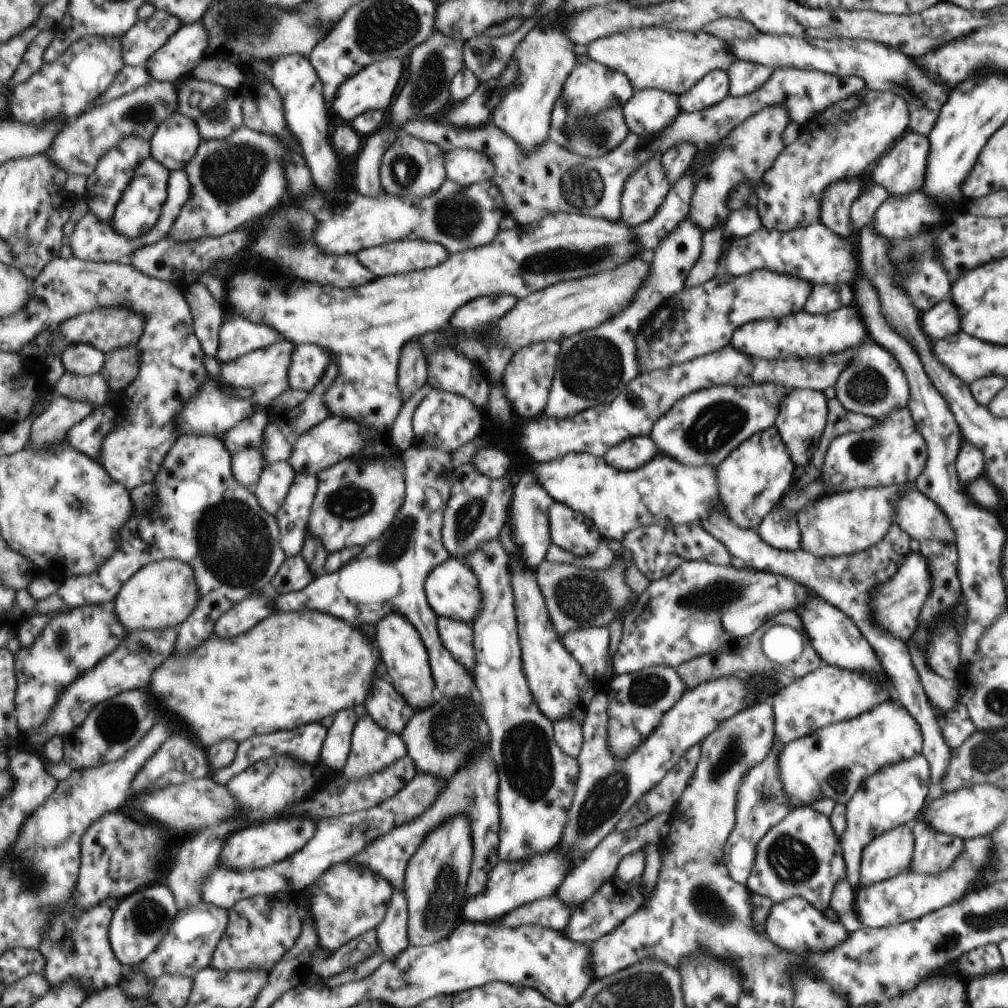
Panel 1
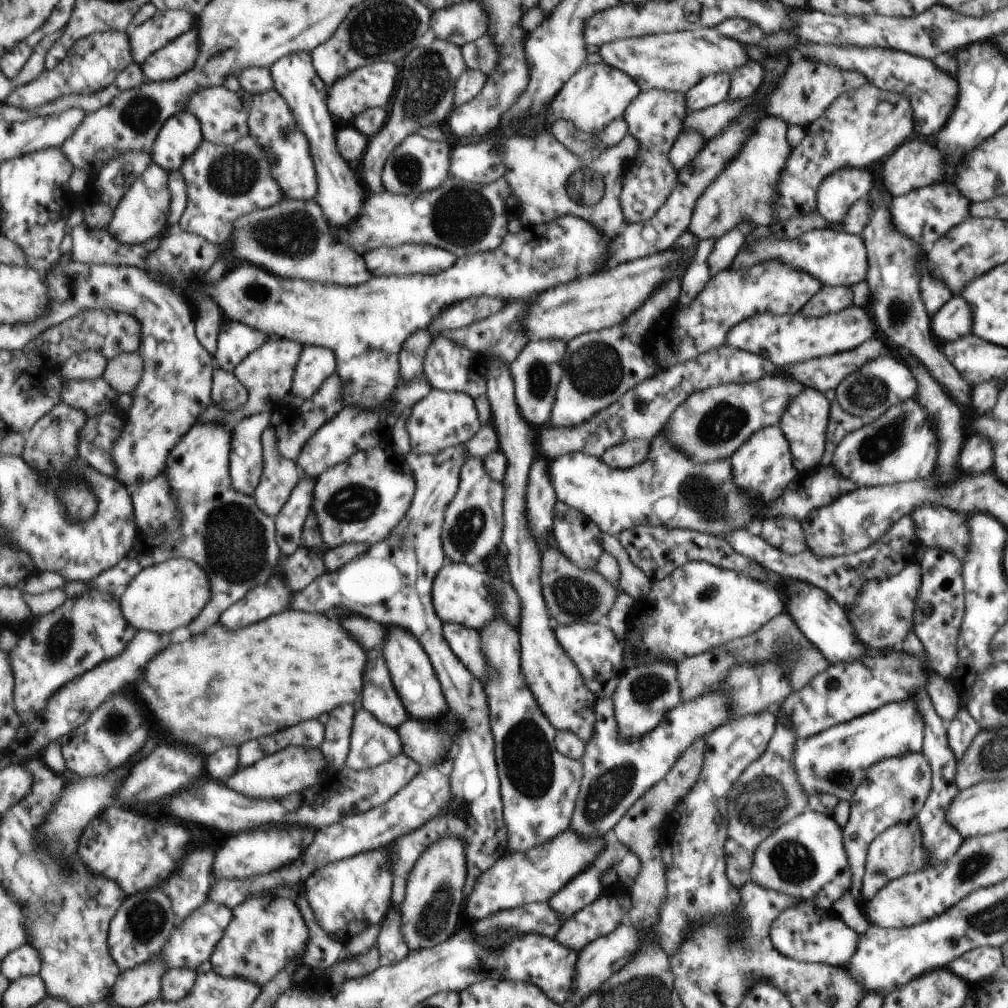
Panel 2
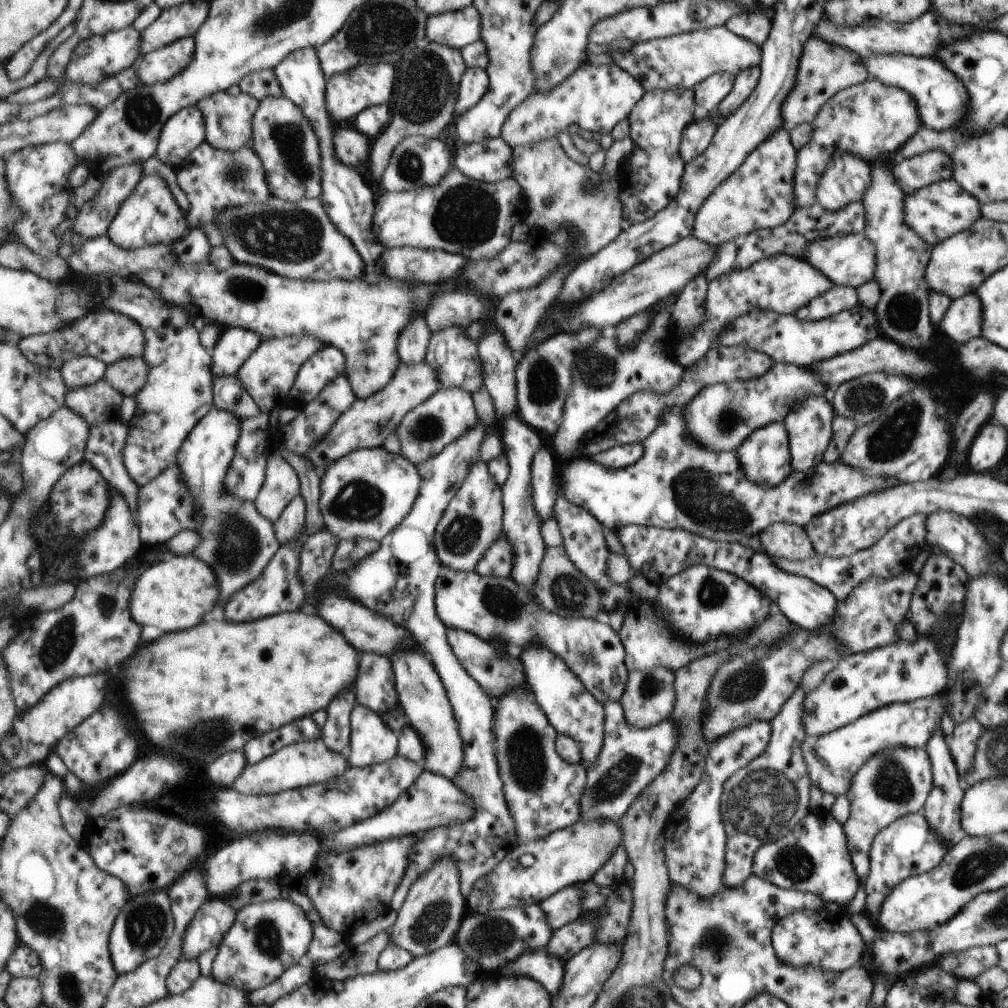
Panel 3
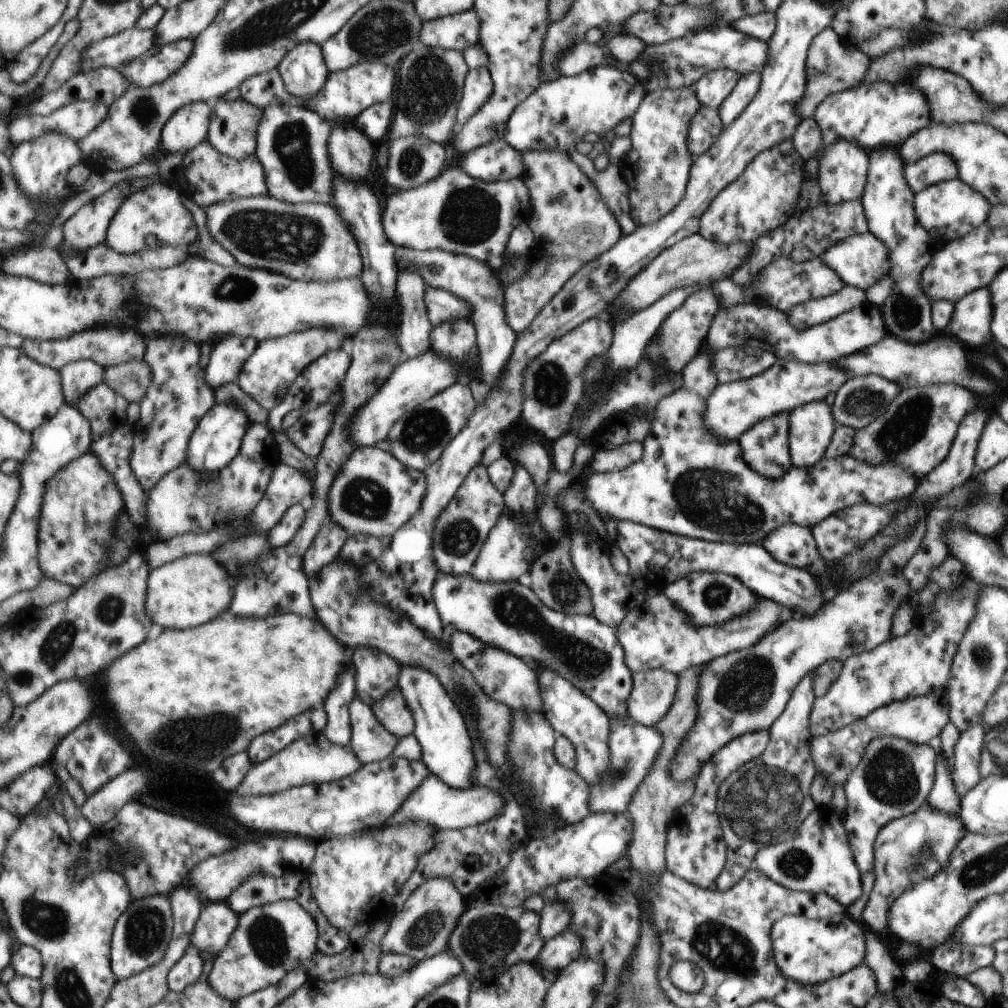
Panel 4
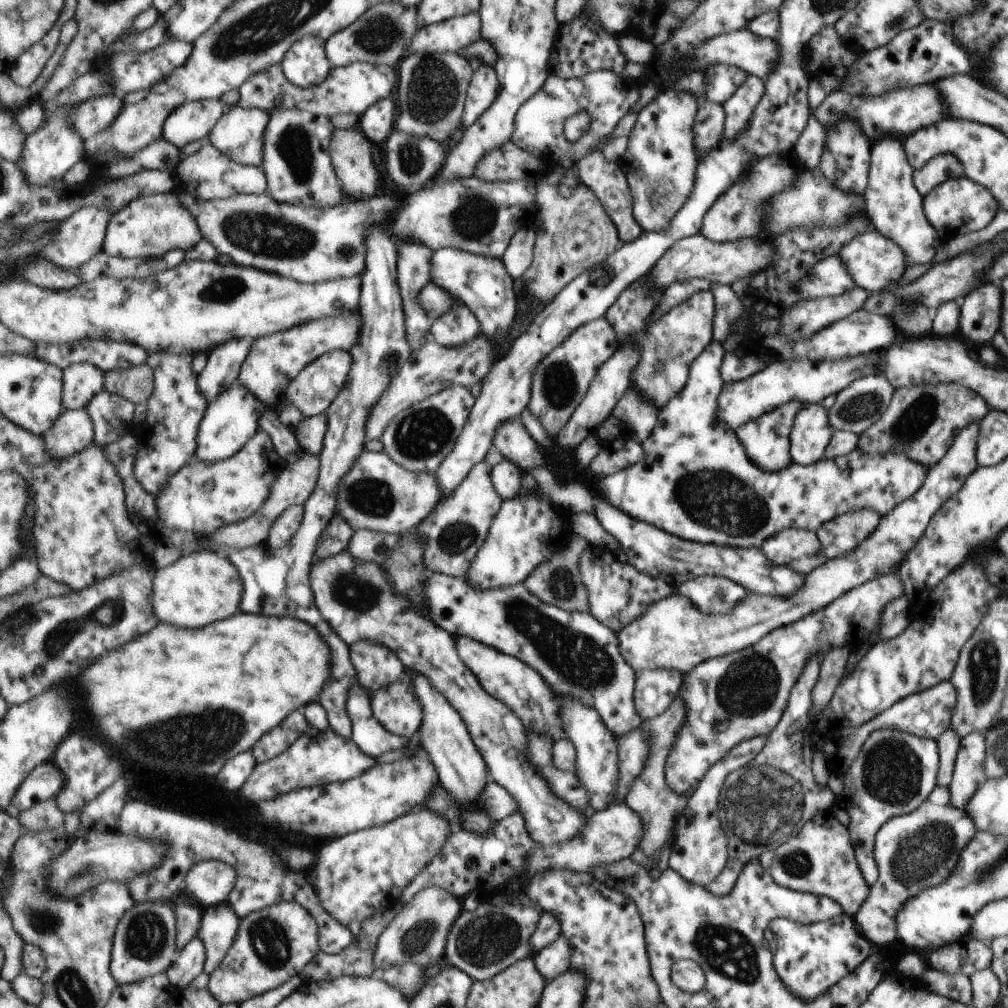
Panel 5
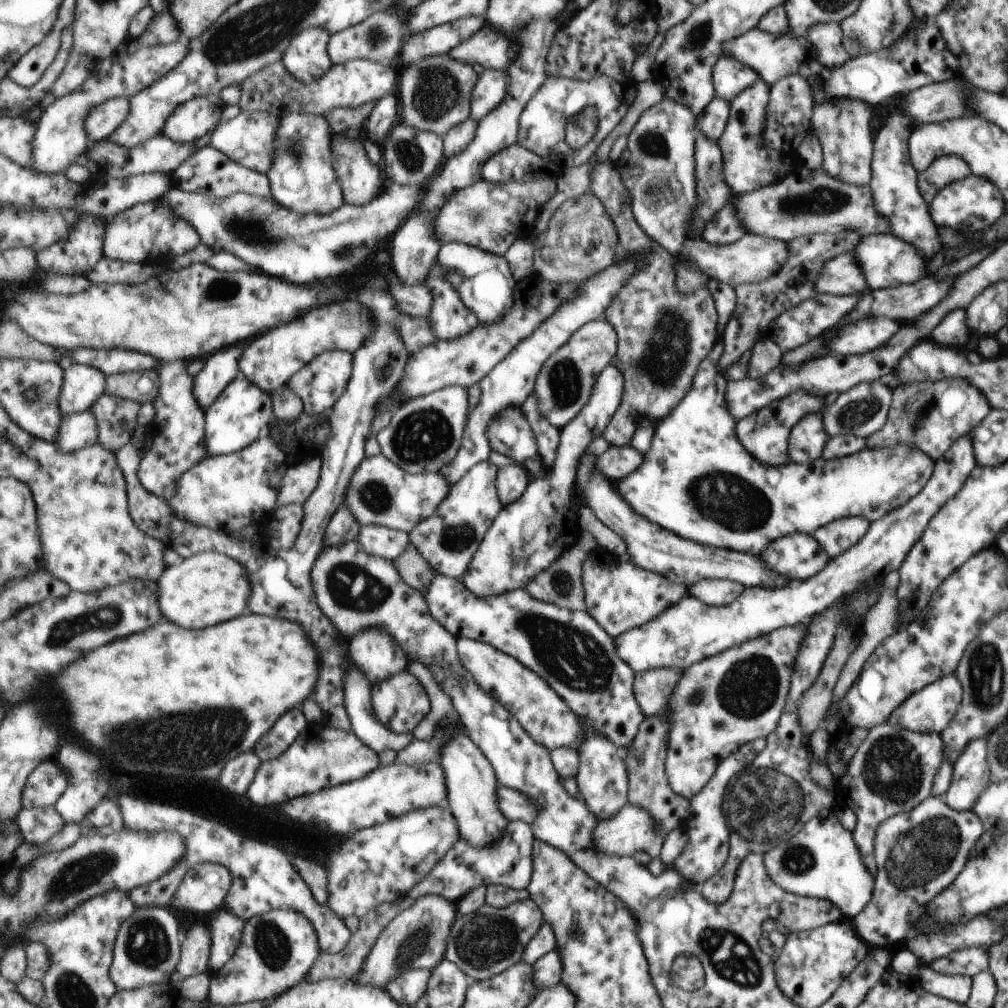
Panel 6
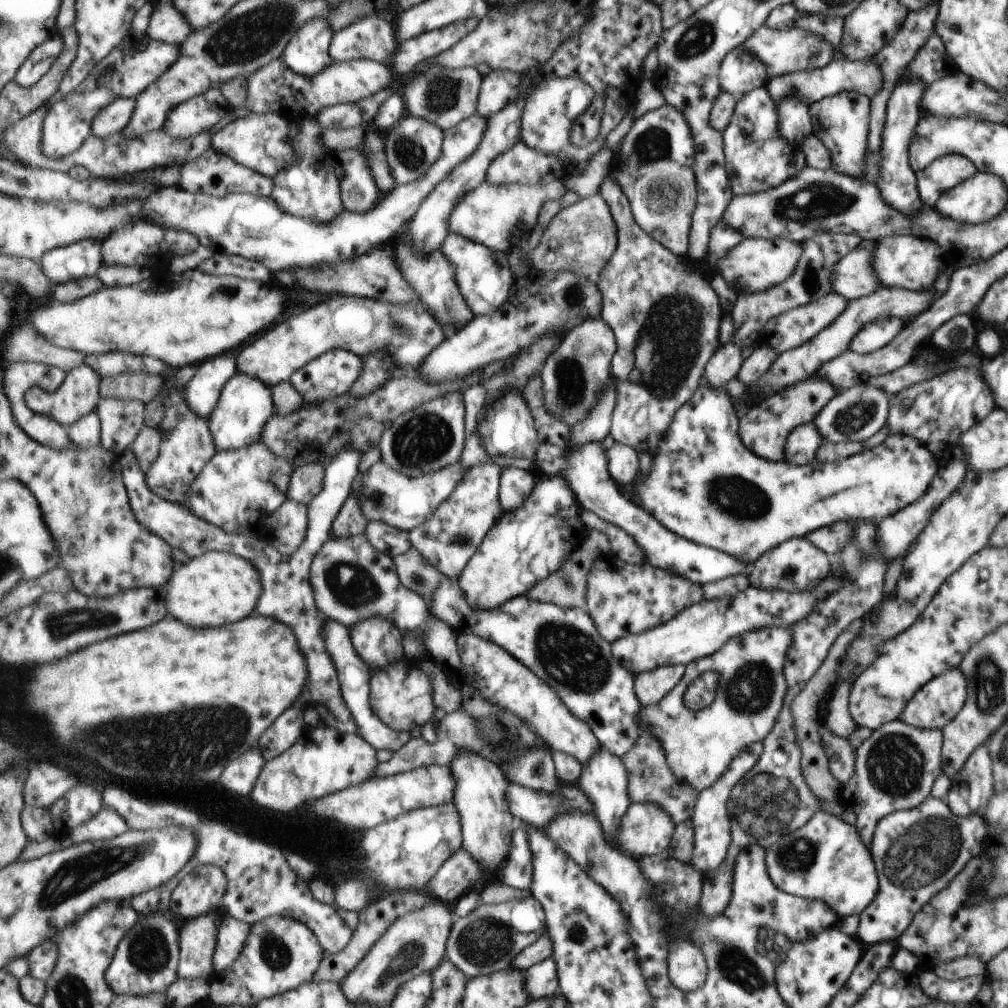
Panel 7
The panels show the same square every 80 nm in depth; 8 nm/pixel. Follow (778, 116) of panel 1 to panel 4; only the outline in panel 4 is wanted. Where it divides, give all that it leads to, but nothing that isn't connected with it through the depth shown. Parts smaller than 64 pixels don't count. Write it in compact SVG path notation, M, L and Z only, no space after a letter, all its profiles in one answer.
M783 141L779 145L775 145L773 149L759 153L746 170L730 182L713 201L706 212L700 218L700 226L697 233L702 235L704 239L709 239L714 243L724 245L733 244L737 241L754 241L759 235L770 232L770 229L777 228L782 225L791 216L791 212L796 205L796 198L801 189L801 182L804 176L804 162L794 149L793 142Z

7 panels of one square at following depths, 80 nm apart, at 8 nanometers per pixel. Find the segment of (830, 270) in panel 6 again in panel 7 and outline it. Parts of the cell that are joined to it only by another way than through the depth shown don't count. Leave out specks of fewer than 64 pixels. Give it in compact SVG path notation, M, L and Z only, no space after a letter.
M860 239L859 244L833 265L830 283L846 301L874 293L882 283L876 277L872 254L876 242Z

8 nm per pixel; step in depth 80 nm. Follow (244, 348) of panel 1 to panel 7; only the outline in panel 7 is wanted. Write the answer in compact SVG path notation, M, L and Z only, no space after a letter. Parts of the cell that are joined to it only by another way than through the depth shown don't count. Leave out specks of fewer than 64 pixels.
M219 355L197 366L193 380L182 388L191 410L207 422L220 399L224 384L238 373L236 359Z

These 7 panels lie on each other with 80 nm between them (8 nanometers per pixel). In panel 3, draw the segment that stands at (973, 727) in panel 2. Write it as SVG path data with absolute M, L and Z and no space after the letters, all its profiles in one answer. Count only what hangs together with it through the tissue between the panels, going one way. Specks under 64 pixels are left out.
M971 717L965 722L954 724L954 729L944 737L959 778L973 766L982 731L983 726Z

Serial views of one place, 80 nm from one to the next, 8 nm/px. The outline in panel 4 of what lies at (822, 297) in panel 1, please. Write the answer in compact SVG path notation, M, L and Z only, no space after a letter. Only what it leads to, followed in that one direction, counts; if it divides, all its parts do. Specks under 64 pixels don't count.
M845 284L837 293L820 299L811 299L795 305L785 312L790 324L800 331L801 326L818 325L841 313L865 303L865 294L861 289Z

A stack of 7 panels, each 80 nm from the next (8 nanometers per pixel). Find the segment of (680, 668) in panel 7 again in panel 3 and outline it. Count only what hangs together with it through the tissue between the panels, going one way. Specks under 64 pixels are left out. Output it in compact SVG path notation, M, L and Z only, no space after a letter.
M655 667L651 670L631 671L627 677L626 690L619 704L626 723L640 729L667 721L674 710L676 692L674 690L674 673L665 667Z

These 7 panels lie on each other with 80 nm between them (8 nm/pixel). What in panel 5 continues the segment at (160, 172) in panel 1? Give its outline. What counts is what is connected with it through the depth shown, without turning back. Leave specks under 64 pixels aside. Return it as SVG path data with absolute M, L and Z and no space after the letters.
M167 193L136 198L129 206L122 208L110 218L110 224L106 234L104 250L112 257L124 259L144 258L152 259L162 257L169 251L182 251L190 253L203 240L202 230L199 228L197 219L187 210L178 199L177 194Z

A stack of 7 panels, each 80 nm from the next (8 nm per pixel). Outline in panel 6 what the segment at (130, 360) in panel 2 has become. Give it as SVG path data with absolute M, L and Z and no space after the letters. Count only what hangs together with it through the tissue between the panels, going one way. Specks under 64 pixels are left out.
M155 369L106 376L105 393L131 399L143 405L153 404L161 389L162 378Z

